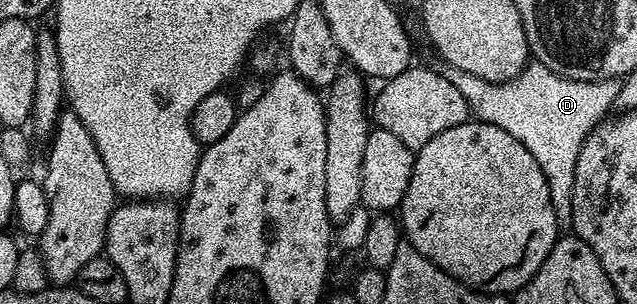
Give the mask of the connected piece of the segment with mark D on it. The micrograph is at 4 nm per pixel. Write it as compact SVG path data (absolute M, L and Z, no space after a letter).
M538 61L528 62L516 79L504 83L490 83L444 62L438 64L437 70L443 74L445 81L453 81L476 120L505 129L505 133L517 137L517 141L533 153L537 165L541 165L541 173L545 173L549 181L549 197L553 201L557 221L560 225L570 224L573 177L577 173L581 145L587 140L587 134L608 118L607 110L615 107L620 80L566 79Z

